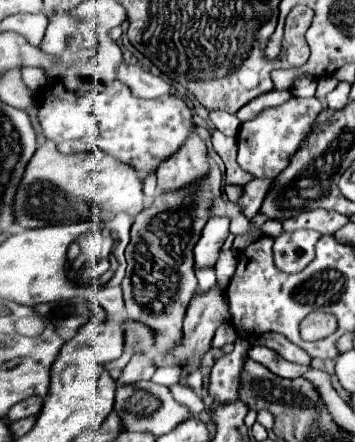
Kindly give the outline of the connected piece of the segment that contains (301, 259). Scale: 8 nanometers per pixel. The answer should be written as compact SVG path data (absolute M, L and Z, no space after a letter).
M297 230L297 232L283 232L273 242L273 260L281 272L297 274L315 256L315 242L321 238L319 232Z

